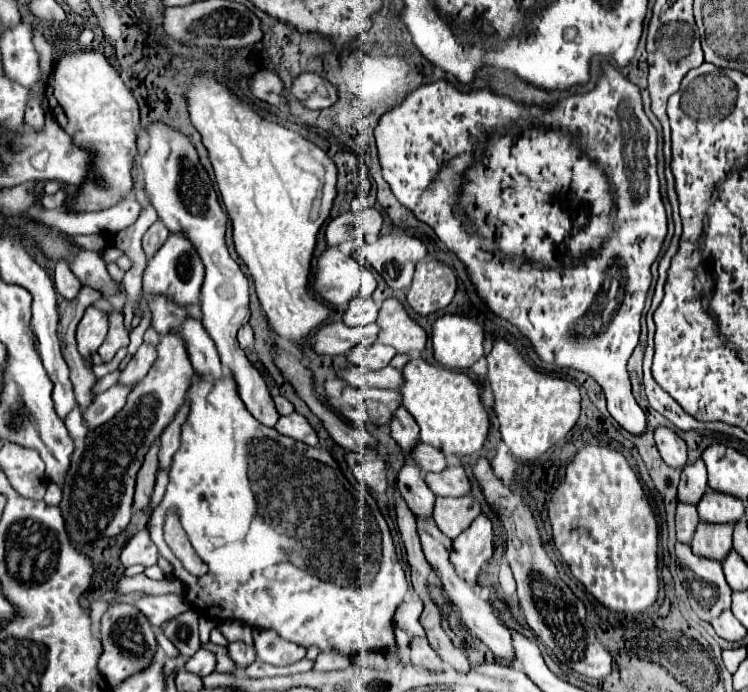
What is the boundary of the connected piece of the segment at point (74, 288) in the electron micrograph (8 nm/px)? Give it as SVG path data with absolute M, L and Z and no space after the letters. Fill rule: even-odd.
M62 258L56 262L56 270L54 270L54 286L56 286L58 294L62 294L62 296L66 296L66 298L68 298L68 296L76 296L76 294L80 292L80 288L82 288L80 280L72 274L68 262L62 260Z

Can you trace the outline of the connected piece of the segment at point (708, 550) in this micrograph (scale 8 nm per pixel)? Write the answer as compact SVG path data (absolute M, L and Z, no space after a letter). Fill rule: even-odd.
M700 520L690 546L694 554L724 560L726 552L732 550L732 524L708 524Z

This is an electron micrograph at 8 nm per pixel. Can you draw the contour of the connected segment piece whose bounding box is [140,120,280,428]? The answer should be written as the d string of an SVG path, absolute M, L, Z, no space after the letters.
M160 120L148 124L146 132L150 136L150 146L142 156L140 166L144 172L144 186L150 196L150 204L156 208L160 220L166 224L170 232L184 232L198 248L198 254L202 256L206 268L206 276L202 284L202 300L200 300L202 324L210 334L210 338L214 340L222 364L232 372L238 396L244 402L246 410L260 424L274 428L280 414L270 398L264 378L256 368L252 368L252 364L248 362L244 350L238 346L236 340L236 332L240 330L240 326L244 326L250 320L248 280L242 274L240 266L230 258L224 244L224 228L228 220L226 212L220 208L208 172L200 164L198 152L194 144L188 140L188 136L184 136L180 130Z

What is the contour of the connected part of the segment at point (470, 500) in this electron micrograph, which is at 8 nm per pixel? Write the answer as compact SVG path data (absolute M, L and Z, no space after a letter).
M472 494L462 498L436 498L434 522L448 538L454 540L480 512L480 502Z

